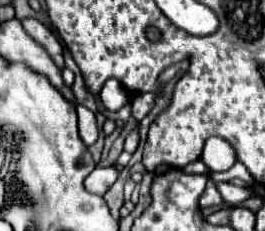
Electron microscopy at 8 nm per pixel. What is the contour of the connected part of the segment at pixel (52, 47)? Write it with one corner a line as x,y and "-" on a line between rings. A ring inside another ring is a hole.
23,18
23,28
41,44
45,46
45,50
49,52
49,56
53,56
55,64
59,68
63,68
63,54
61,54
61,46
57,42
57,38
51,34
51,30
37,18

